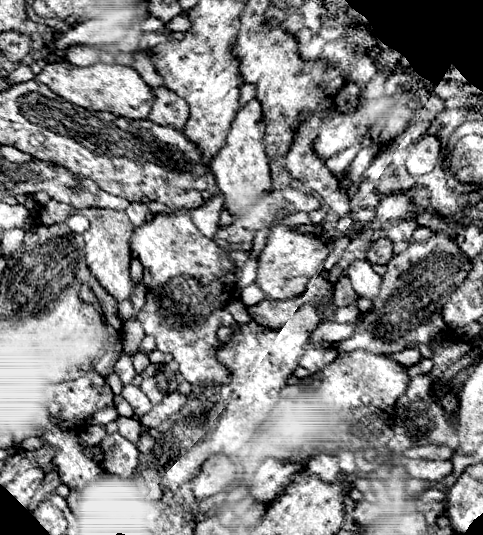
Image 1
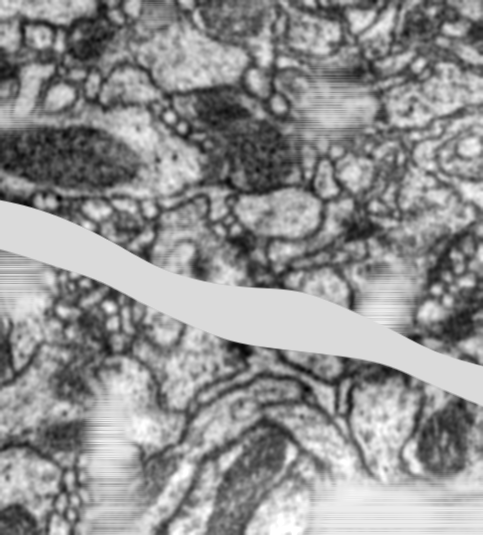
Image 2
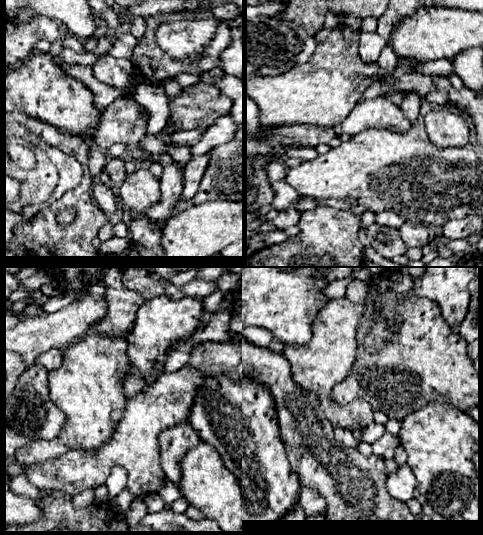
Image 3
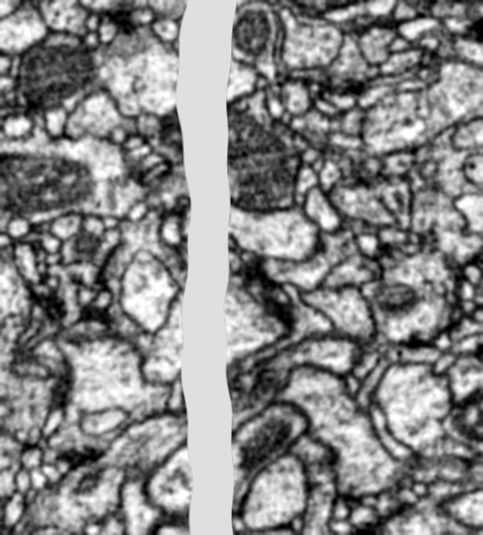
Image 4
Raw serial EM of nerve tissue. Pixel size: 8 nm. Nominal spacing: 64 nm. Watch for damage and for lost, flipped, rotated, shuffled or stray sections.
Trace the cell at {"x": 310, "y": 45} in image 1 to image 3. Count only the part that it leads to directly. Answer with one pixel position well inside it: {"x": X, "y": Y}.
{"x": 54, "y": 358}

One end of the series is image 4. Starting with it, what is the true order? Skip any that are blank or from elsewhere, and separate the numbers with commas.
4, 2, 3, 1

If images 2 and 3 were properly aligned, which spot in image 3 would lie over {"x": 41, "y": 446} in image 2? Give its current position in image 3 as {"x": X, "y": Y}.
{"x": 421, "y": 402}

